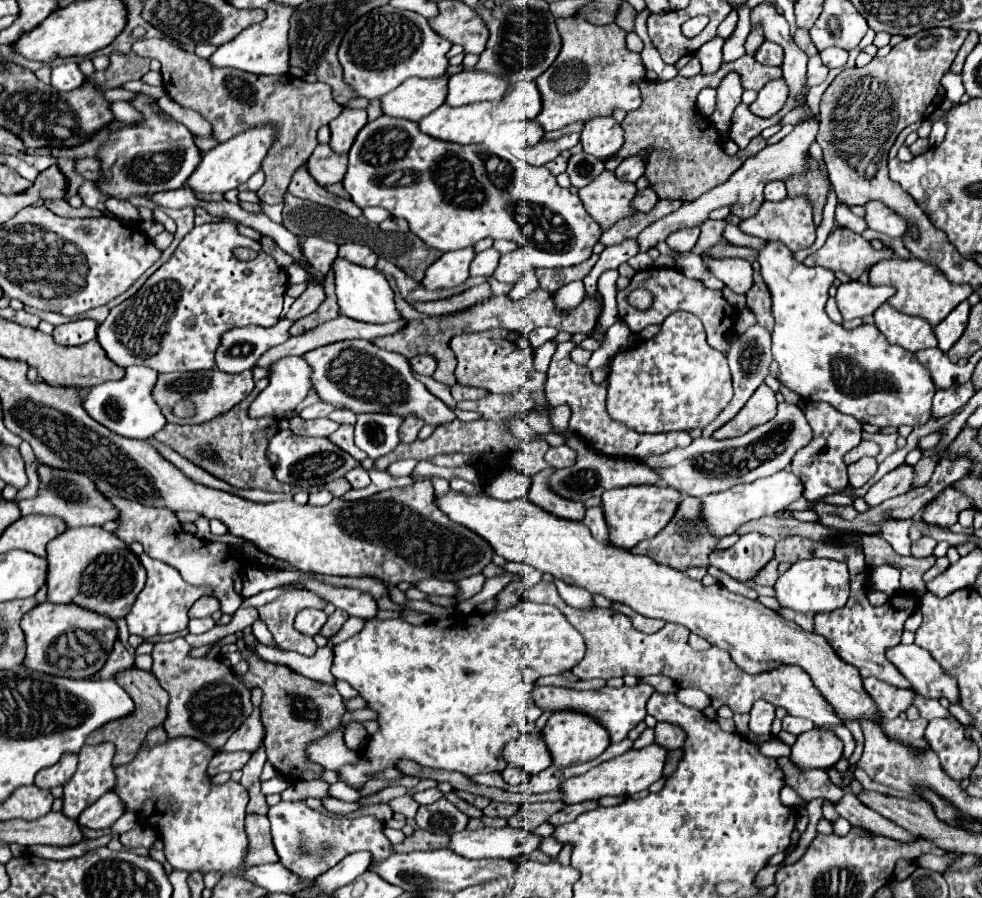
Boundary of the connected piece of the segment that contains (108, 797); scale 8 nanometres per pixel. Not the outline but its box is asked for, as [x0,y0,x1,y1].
[79,792,123,826]

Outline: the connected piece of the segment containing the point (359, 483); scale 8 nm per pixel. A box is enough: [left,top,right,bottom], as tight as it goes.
[345,466,369,488]

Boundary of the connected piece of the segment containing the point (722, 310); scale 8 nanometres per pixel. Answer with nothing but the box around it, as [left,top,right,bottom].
[617,268,737,352]

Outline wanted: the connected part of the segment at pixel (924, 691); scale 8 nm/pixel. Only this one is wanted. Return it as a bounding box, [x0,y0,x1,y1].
[887,644,957,702]

